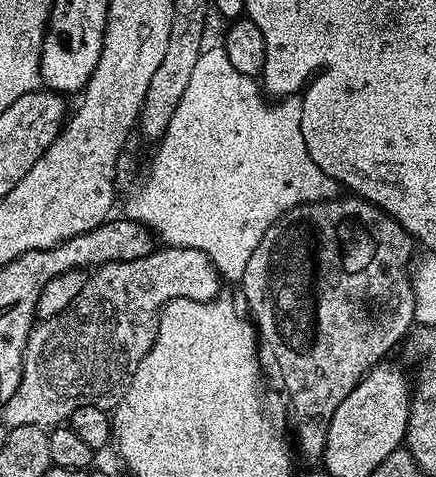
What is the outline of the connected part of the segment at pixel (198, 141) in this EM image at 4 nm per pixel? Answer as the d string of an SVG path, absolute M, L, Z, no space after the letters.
M209 45L202 50L199 61L195 61L195 69L191 72L191 78L187 80L187 89L183 89L183 97L179 97L175 117L171 117L171 125L167 125L165 136L160 139L156 147L157 152L154 153L153 160L149 163L149 172L146 173L141 187L135 188L125 199L124 214L134 222L149 228L164 246L197 249L199 253L203 253L213 262L215 269L225 281L229 281L229 279L239 281L243 277L243 273L247 273L247 261L251 261L251 253L255 253L259 241L263 241L263 233L267 233L267 229L271 229L271 225L279 217L283 217L283 213L304 203L318 203L324 199L338 198L339 195L337 182L327 173L323 173L323 169L319 169L319 165L315 165L315 161L311 161L311 153L307 153L307 141L303 141L303 129L301 128L300 98L285 97L280 101L270 101L263 94L256 78L244 76L231 65L230 58L227 57L225 48L221 45L217 45L217 47Z

